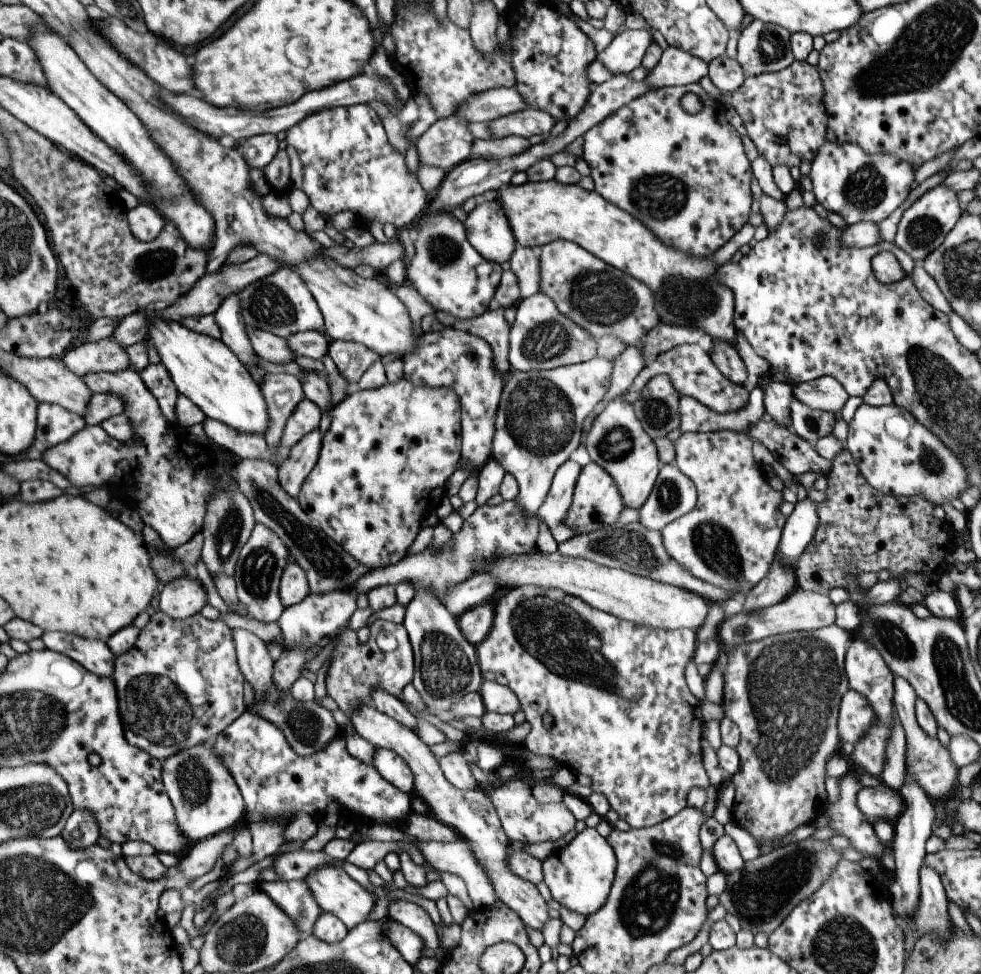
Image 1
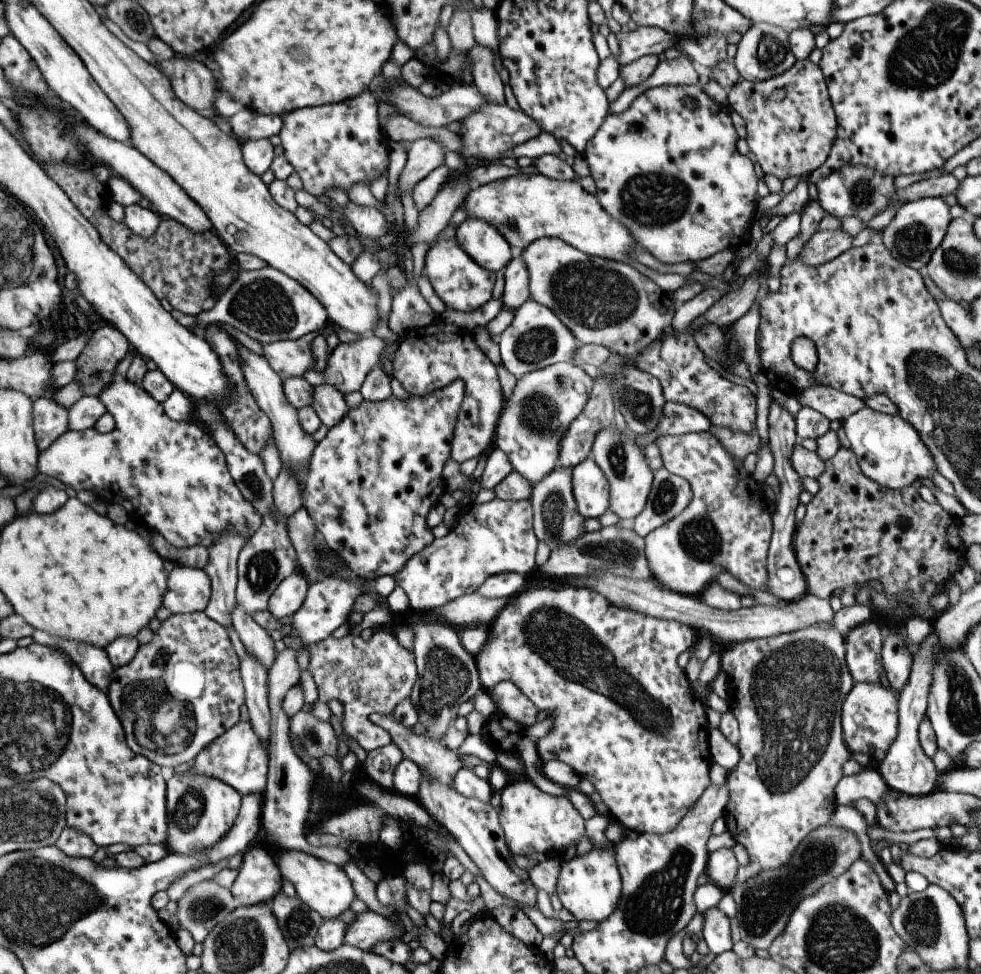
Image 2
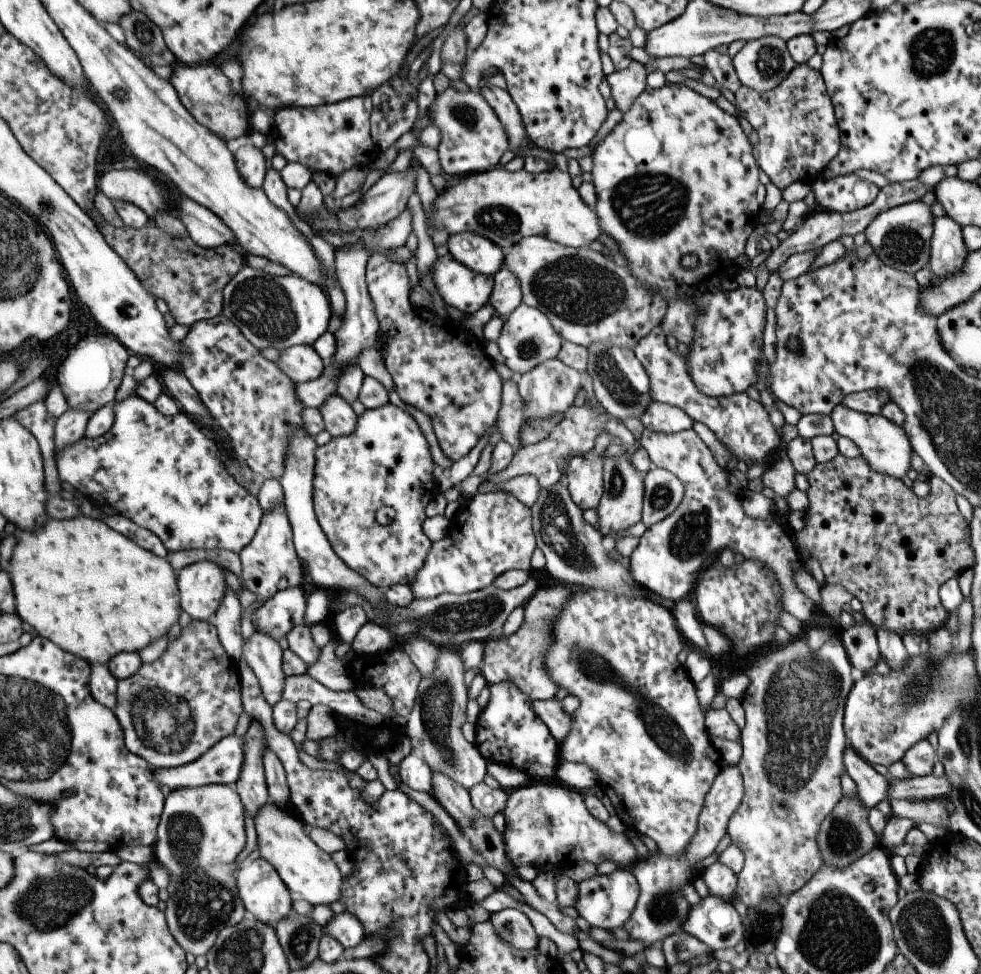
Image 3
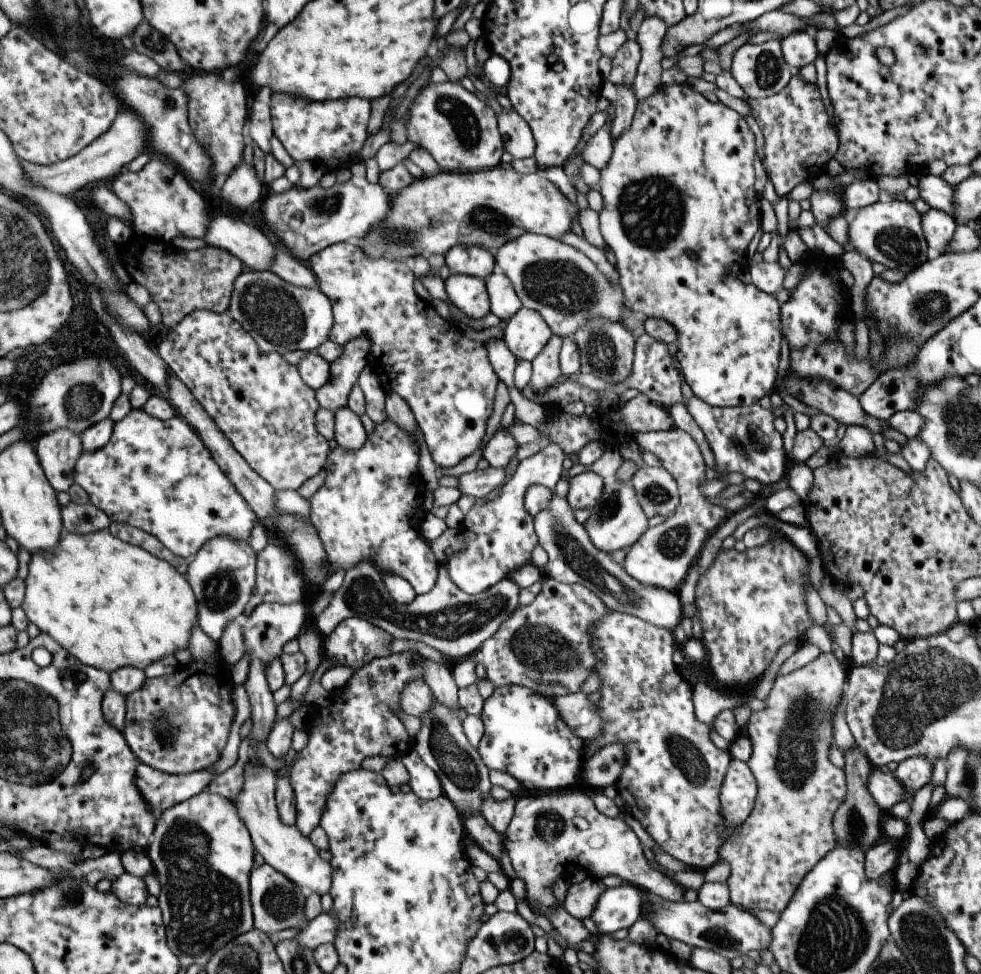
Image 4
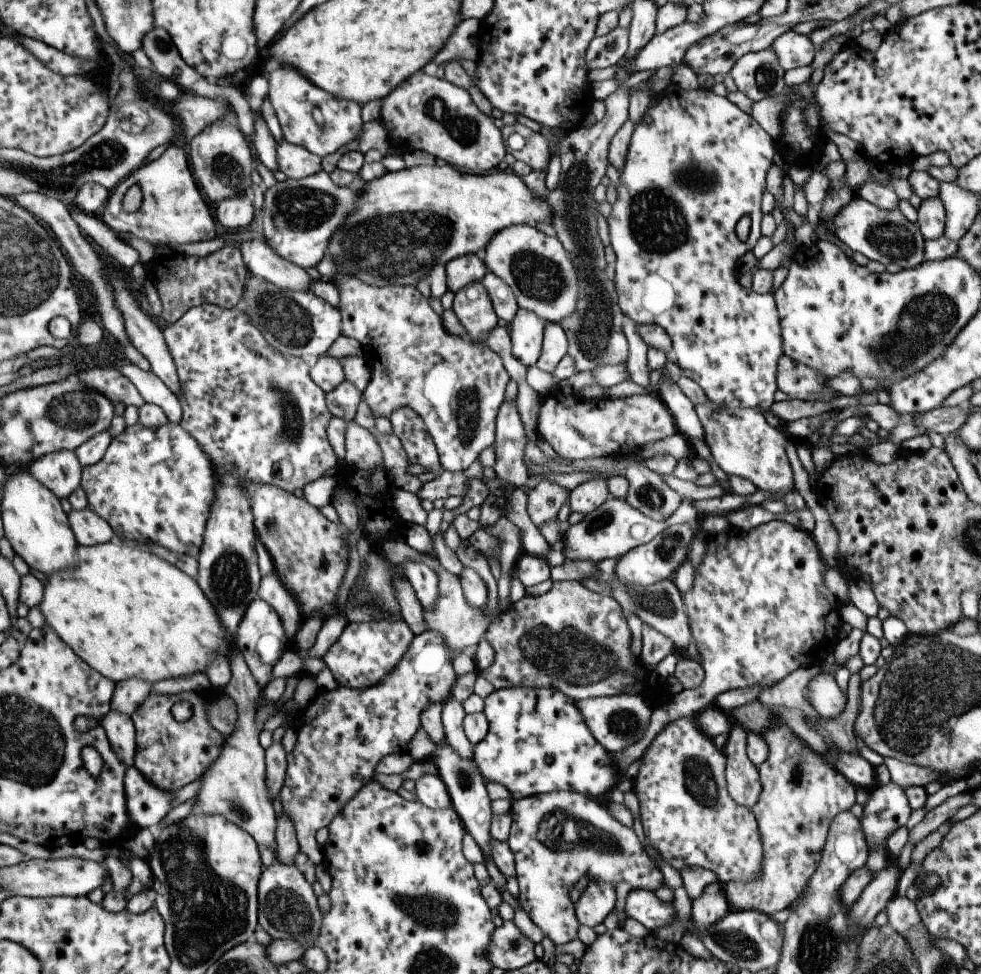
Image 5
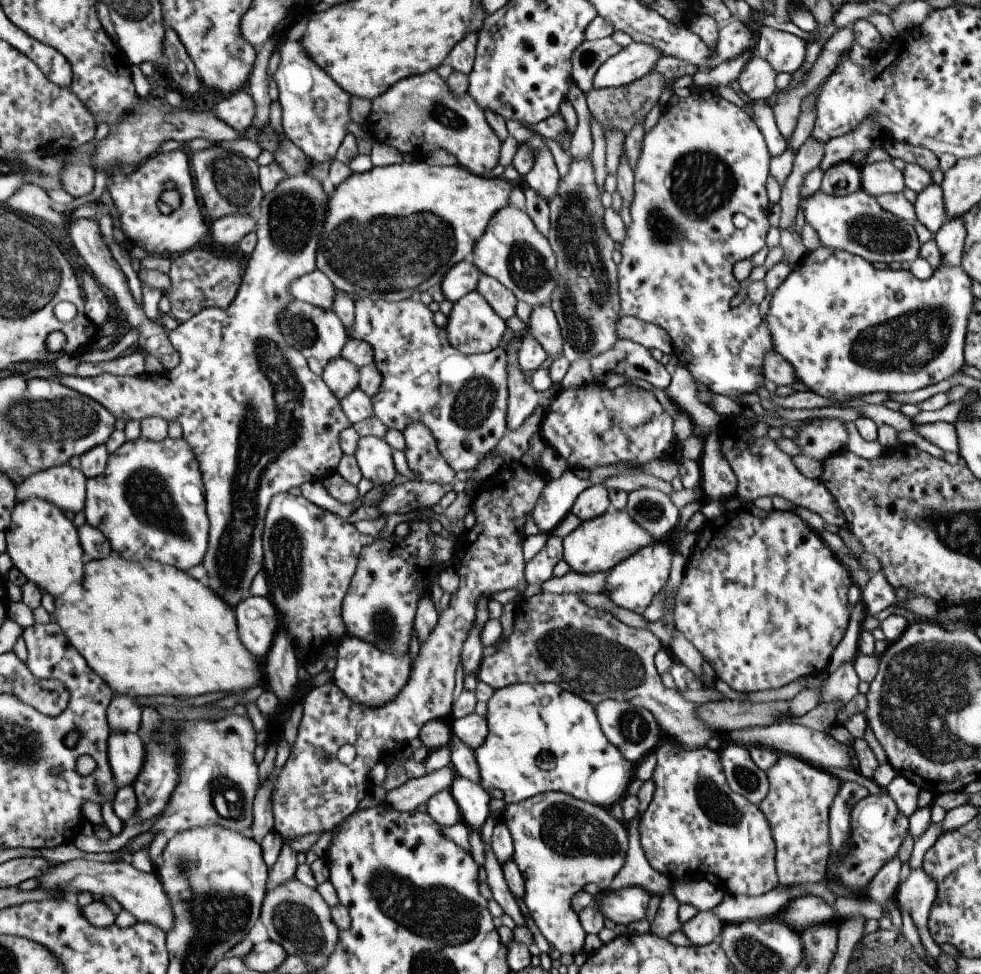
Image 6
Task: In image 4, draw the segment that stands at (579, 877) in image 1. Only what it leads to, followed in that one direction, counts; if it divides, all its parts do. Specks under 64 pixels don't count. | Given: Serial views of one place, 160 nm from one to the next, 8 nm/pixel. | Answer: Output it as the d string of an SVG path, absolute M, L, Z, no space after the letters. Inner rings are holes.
M629 884L606 888L599 895L590 916L598 933L613 934L621 928L629 928L641 918L642 893Z

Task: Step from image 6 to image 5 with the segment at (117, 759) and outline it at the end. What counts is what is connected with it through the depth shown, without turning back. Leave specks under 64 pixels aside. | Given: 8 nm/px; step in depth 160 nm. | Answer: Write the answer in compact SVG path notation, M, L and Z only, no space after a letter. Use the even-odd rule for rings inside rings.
M110 709L100 720L111 750L126 767L134 763L136 749L134 726L130 717Z

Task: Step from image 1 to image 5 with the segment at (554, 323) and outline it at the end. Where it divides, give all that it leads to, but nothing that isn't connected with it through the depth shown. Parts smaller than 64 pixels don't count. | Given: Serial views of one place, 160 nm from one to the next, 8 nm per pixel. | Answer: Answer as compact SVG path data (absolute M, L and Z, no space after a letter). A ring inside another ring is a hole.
M518 307L508 324L512 355L523 365L532 367L540 355L544 321L530 310Z

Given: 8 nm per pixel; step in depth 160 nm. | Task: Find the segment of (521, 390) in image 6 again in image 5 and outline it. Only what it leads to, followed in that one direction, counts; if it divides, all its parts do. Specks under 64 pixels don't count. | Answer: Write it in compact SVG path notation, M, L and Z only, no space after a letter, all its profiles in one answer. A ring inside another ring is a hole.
M504 400L496 414L494 434L496 478L512 484L515 488L525 486L528 474L524 465L524 448L527 436L517 413L515 400Z

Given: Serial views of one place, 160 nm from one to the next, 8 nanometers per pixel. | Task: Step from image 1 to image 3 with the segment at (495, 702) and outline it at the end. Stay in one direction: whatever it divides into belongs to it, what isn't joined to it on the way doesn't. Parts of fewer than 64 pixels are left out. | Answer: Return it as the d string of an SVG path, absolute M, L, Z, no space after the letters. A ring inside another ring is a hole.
M554 697L543 701L533 700L531 702L531 710L547 726L549 734L557 742L561 742L565 738L565 734L569 732L569 726L571 726L571 714L566 714L561 710L559 701Z

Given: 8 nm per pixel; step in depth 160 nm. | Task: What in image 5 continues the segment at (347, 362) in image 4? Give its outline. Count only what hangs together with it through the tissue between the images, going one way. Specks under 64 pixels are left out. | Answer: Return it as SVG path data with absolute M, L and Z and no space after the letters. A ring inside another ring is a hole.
M343 381L332 391L325 393L325 402L333 417L346 423L354 420L358 404L362 400L362 392L353 383Z

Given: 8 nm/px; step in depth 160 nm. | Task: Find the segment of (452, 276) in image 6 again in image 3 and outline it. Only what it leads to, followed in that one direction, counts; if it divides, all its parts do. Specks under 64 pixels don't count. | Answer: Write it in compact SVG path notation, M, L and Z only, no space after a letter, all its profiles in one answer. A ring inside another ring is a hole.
M475 232L449 235L446 244L448 254L473 273L492 278L504 266L501 248Z

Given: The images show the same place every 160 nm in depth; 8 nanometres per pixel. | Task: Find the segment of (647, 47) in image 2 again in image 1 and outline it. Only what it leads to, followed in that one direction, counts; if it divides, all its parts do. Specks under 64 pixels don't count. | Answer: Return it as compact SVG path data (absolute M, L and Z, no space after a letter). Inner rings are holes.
M647 28L643 30L625 30L614 36L605 50L596 52L595 60L599 60L609 74L627 75L640 66L647 46L652 37Z

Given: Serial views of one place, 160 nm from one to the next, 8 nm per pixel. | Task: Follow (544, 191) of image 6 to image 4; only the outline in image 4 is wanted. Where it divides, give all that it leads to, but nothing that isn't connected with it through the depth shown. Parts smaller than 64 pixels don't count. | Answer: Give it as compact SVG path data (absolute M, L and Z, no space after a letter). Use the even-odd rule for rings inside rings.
M501 111L496 116L497 130L502 147L514 159L526 159L534 155L534 140L527 123L515 111Z

